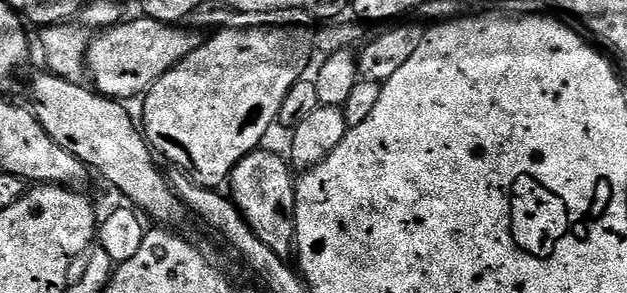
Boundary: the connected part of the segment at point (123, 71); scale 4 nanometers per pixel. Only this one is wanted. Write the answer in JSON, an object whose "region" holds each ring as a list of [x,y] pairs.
{"region":[[[139,18],[140,20],[127,19],[125,22],[114,25],[103,31],[101,34],[95,35],[87,50],[86,67],[88,69],[89,79],[92,81],[93,87],[101,92],[103,96],[109,96],[111,100],[119,102],[130,102],[133,96],[137,98],[145,97],[150,87],[160,79],[168,70],[172,70],[184,58],[188,58],[188,54],[192,54],[198,49],[200,36],[194,32],[189,32],[186,26],[175,26],[173,23],[164,21],[156,21],[147,18]]]}

